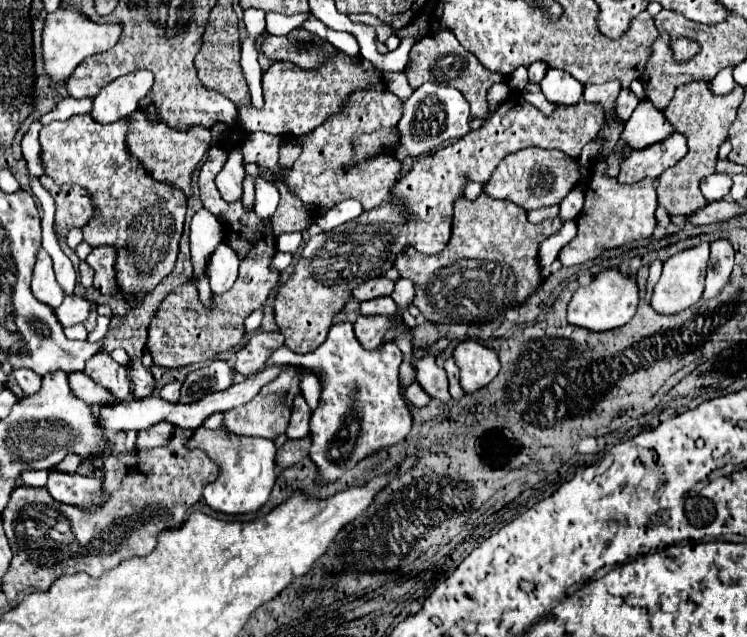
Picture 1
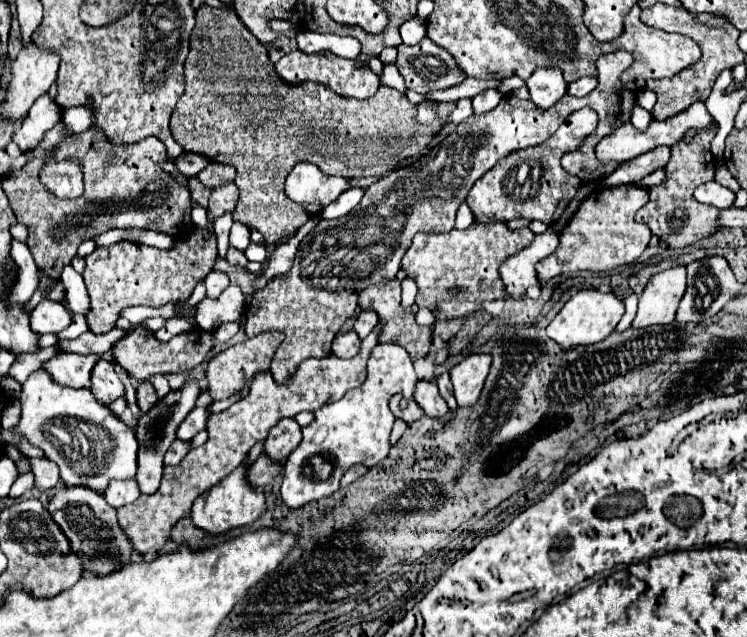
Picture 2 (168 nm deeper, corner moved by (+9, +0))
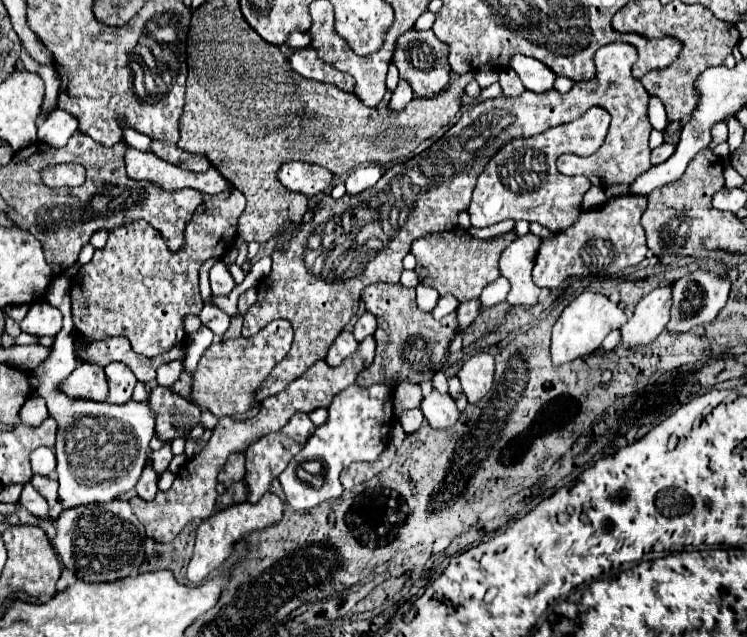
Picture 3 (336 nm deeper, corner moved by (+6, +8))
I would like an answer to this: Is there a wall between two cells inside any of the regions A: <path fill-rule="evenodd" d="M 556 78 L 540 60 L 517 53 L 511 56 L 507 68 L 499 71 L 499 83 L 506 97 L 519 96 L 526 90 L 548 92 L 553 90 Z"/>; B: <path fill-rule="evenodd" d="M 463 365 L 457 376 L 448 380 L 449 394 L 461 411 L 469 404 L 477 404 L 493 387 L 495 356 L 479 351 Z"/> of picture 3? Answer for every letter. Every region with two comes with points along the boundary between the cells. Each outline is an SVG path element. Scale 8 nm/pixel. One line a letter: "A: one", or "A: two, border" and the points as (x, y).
A: two, border (507, 67), (515, 73), (526, 89)
B: two, border (457, 376), (461, 390), (469, 403)

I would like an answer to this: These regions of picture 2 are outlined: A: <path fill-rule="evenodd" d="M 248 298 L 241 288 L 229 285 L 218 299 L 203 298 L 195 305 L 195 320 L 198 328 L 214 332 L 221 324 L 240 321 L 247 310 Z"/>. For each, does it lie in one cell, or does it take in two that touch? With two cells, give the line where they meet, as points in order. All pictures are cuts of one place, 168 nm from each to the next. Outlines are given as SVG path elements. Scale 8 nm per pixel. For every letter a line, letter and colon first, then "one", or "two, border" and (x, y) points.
A: one

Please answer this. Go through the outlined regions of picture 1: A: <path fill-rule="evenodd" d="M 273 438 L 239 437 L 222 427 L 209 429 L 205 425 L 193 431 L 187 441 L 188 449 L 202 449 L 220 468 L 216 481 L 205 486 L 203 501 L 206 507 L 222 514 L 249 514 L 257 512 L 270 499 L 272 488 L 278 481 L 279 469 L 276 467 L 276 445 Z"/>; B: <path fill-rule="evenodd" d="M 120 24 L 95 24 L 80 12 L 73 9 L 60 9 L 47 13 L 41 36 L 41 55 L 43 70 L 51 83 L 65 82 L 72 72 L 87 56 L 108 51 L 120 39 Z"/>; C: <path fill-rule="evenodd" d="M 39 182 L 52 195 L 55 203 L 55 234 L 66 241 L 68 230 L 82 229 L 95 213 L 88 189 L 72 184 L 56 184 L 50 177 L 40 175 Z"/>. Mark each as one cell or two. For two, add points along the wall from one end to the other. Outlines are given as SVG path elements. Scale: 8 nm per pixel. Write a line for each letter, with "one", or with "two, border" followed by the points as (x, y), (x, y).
A: one
B: one
C: one

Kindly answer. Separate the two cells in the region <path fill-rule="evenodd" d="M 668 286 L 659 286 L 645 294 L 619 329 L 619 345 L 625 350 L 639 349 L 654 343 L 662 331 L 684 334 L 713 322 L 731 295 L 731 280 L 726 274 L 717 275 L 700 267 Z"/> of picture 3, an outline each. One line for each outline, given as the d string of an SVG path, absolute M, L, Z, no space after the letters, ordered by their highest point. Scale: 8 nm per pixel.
M702 267L700 272L698 271L699 268L672 283L670 319L666 323L665 331L684 334L696 330L695 326L700 329L703 325L713 322L718 312L727 304L731 295L731 280L727 275L717 275Z
M672 284L659 286L642 297L629 320L619 329L619 345L622 348L643 348L654 343L658 335L665 331L670 319L672 287Z

